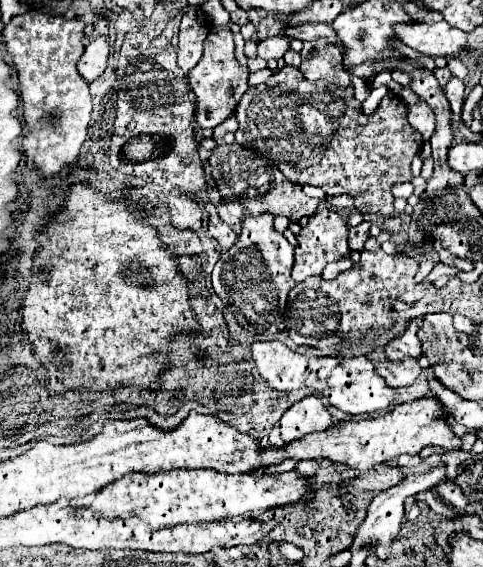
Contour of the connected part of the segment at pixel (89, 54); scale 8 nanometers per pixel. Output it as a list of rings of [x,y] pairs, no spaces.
[[[98,36],[96,40],[92,40],[86,46],[86,50],[84,50],[84,54],[82,54],[80,62],[78,62],[80,76],[86,82],[96,80],[106,68],[106,58],[108,58],[108,40],[104,36]]]

